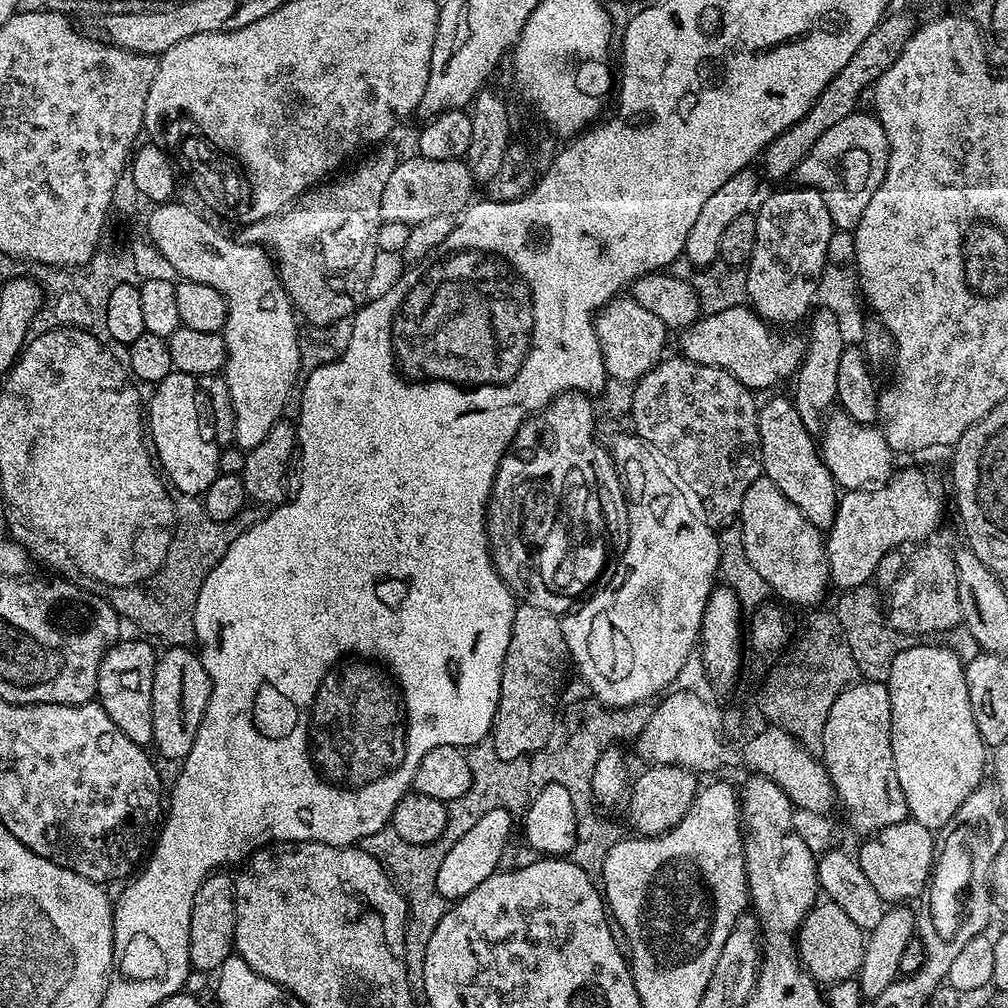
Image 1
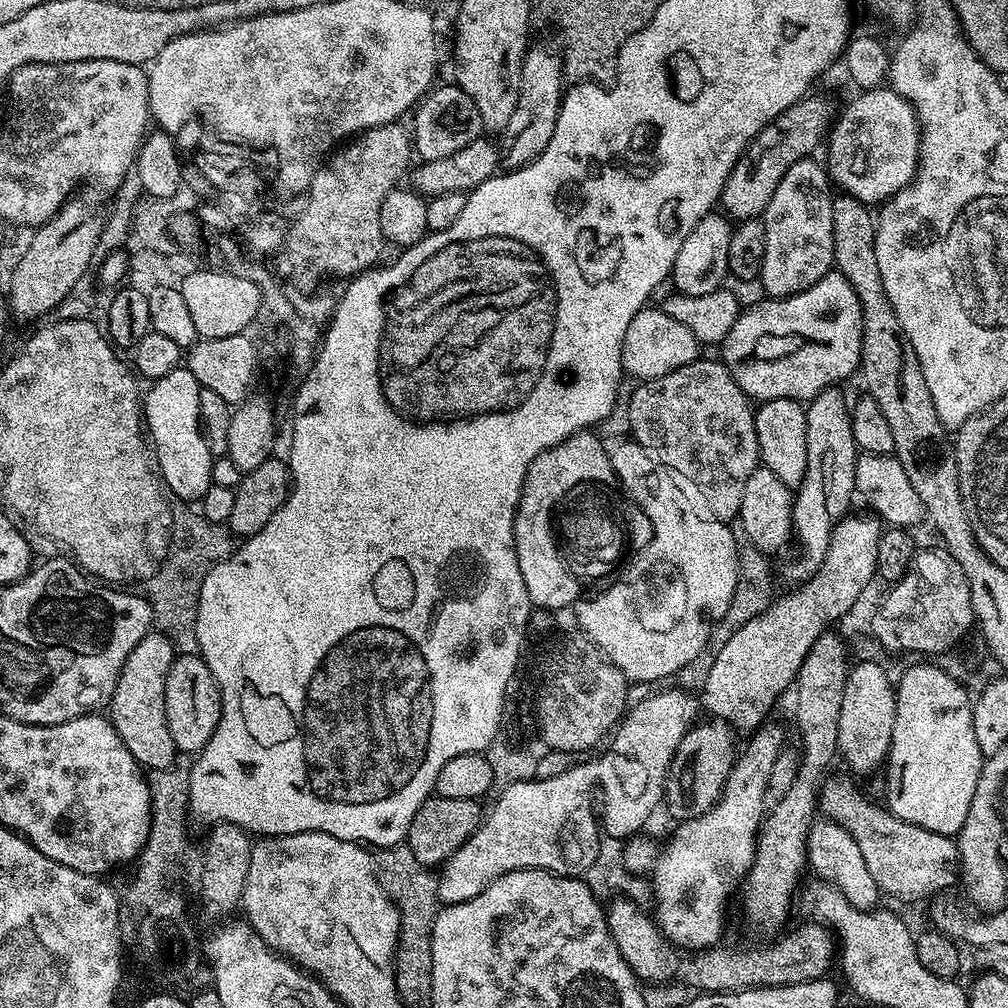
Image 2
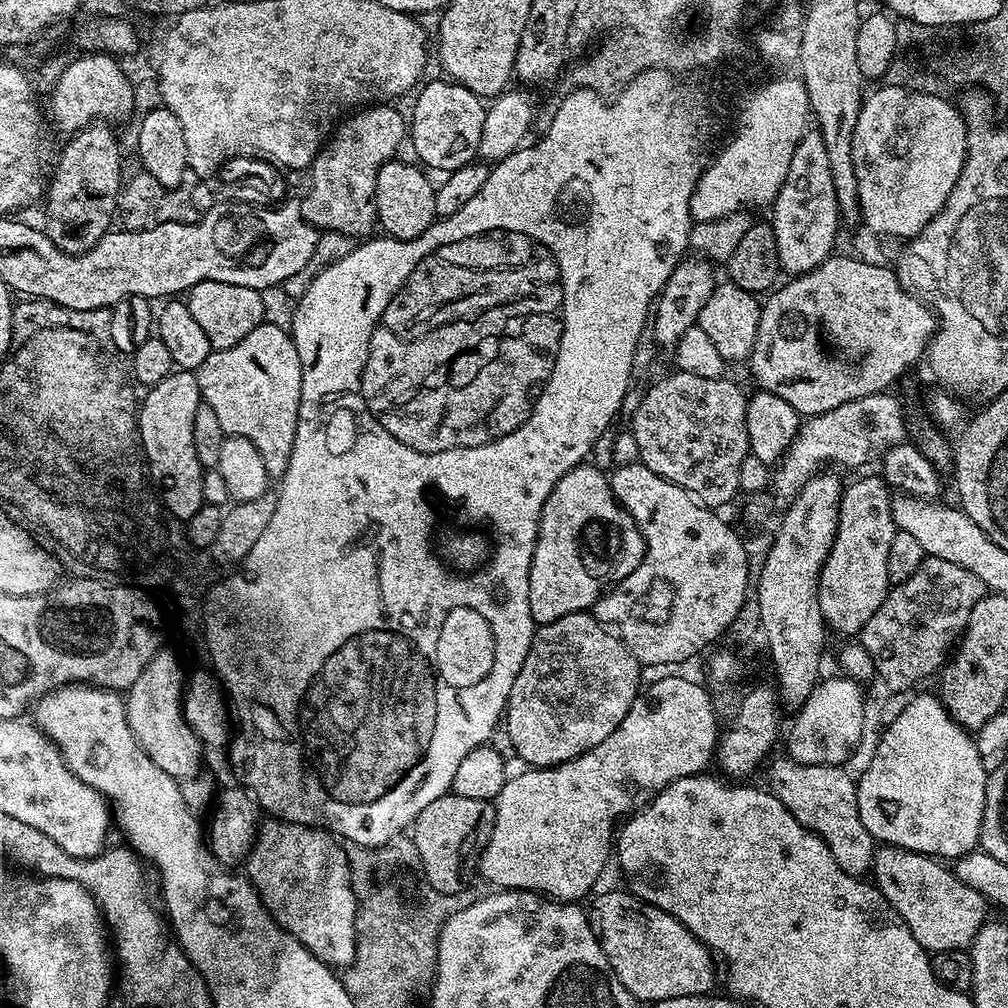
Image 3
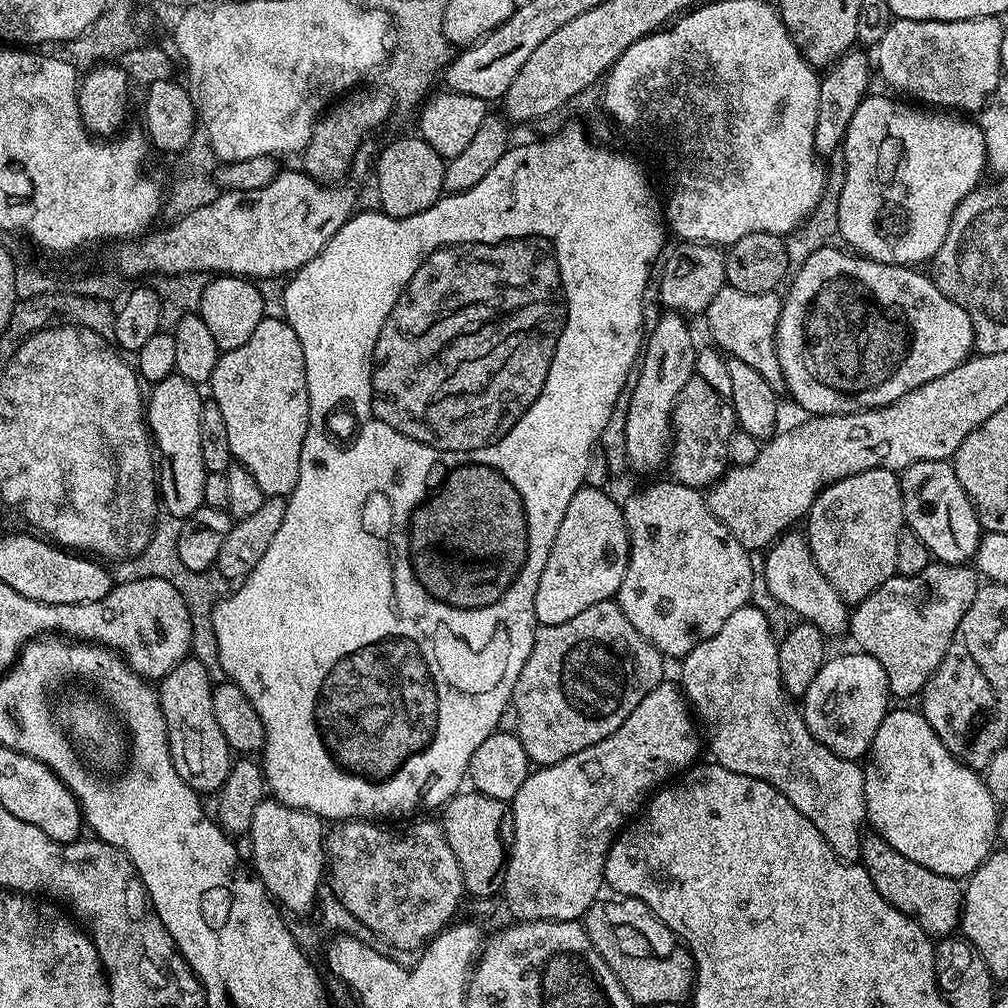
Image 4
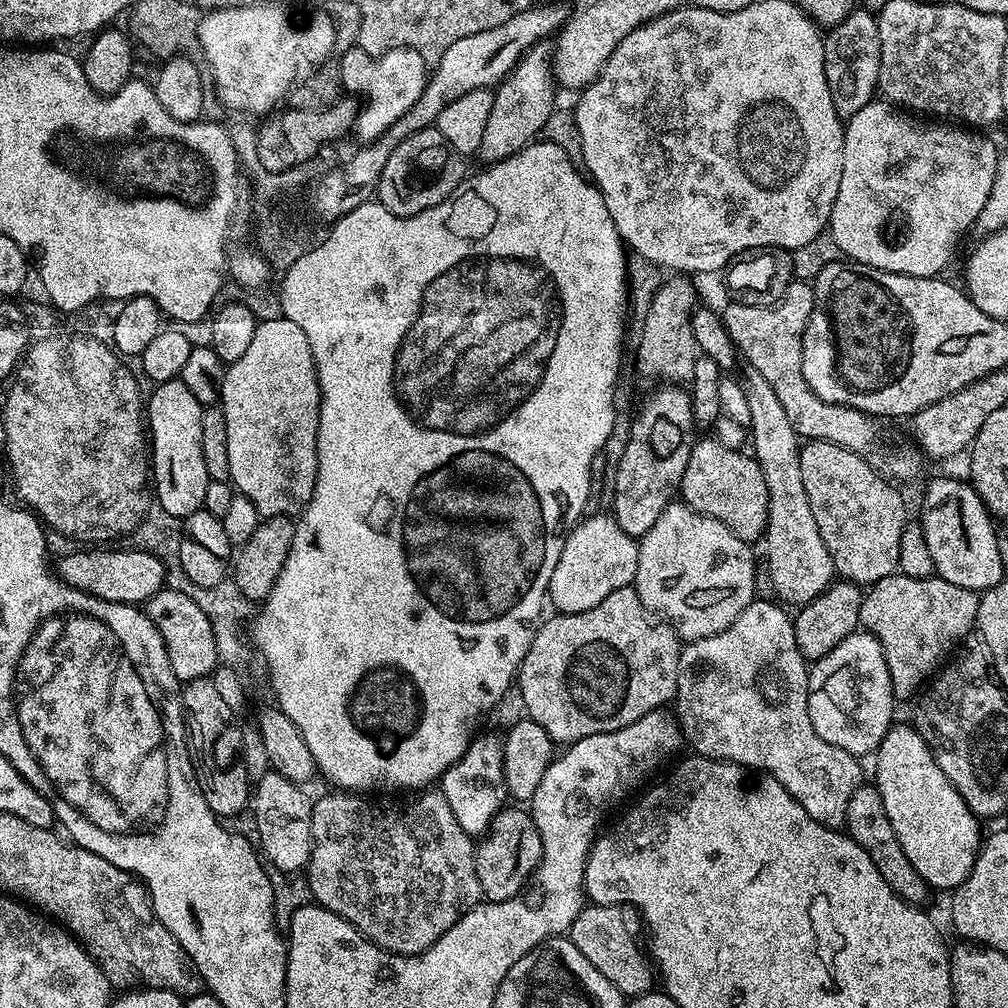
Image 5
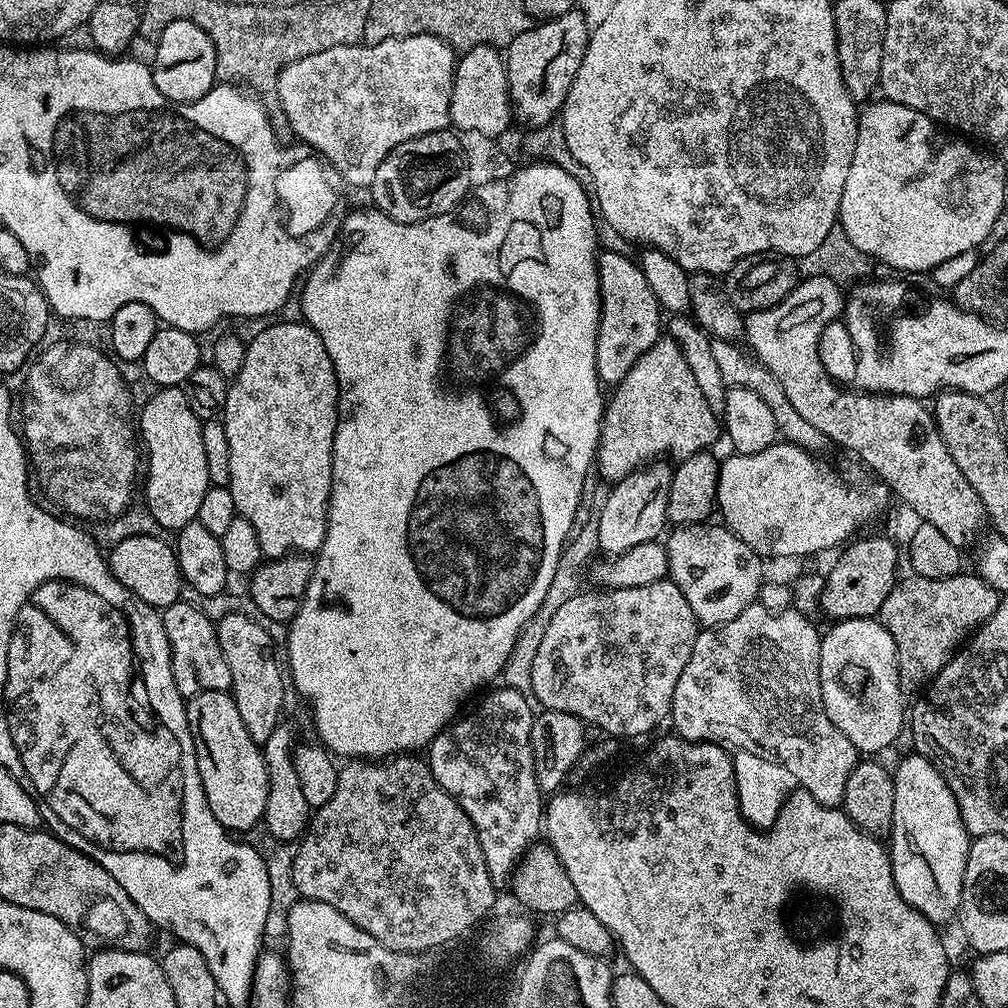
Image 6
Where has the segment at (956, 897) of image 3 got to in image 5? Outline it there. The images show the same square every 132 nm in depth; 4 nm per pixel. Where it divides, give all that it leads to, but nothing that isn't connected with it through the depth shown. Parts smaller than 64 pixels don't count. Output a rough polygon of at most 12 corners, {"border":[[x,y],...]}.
{"border":[[864,782],[850,797],[847,835],[907,904],[927,905],[928,883]]}

